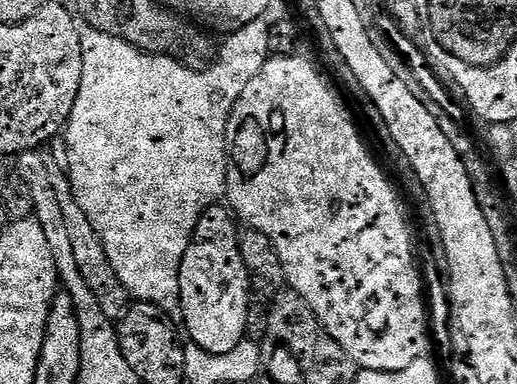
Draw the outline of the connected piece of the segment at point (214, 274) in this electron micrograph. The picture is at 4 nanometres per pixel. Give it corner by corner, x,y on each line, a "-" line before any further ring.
229,207
209,208
196,222
196,230
190,237
190,245
180,262
180,302
182,303
182,324
184,329
186,328
185,335
201,352
207,352
208,355
219,358
224,358
230,352
239,351
238,343
246,332
246,319
250,316
252,277
250,271
244,266
244,258
240,258
239,231
239,225

